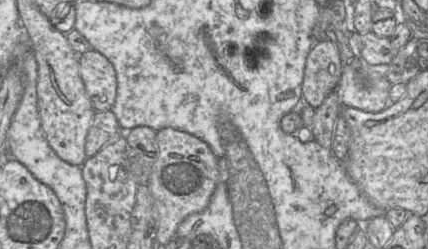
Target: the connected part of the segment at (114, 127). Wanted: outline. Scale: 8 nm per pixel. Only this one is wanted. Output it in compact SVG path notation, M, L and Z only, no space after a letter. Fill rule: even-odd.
M111 110L96 112L86 138L85 154L87 158L94 156L117 137L126 135L126 131L130 130L121 130Z

